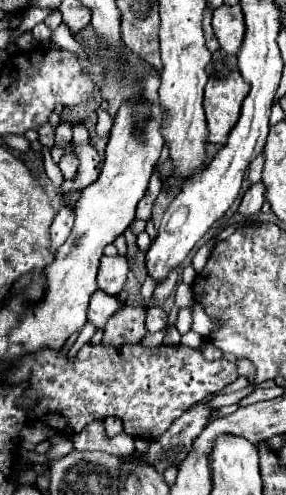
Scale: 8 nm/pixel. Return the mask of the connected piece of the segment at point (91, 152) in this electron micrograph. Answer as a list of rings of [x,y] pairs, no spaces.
[[[83,124],[73,126],[73,138],[75,138],[75,154],[79,158],[79,168],[77,174],[71,182],[63,182],[61,184],[61,192],[65,196],[81,192],[83,188],[87,188],[89,184],[93,184],[99,176],[99,166],[101,166],[101,158],[97,154],[97,150],[93,146],[89,146],[89,132]]]

